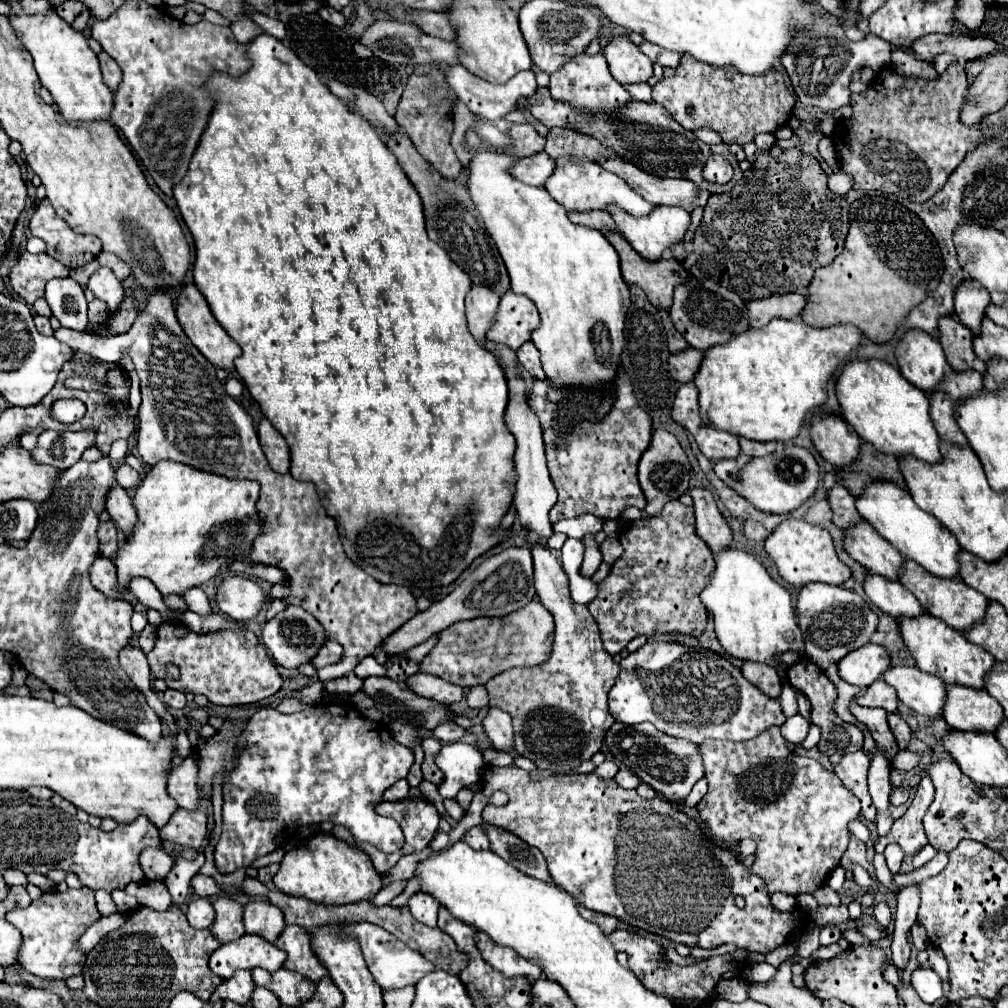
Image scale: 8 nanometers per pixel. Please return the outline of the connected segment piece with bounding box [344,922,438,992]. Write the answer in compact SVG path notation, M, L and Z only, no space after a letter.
M360 922L360 924L354 924L354 926L344 928L344 932L346 932L346 936L358 940L358 944L362 948L362 954L364 954L364 960L366 960L366 966L368 966L374 982L380 986L382 992L404 988L408 984L418 984L418 980L422 980L428 972L438 970L420 952L414 952L404 942L396 940L396 936L392 936L390 932L386 932L384 928L380 928L376 924Z

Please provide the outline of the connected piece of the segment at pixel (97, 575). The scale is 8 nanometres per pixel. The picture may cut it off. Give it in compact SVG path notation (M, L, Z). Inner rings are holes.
M98 556L92 566L90 566L90 580L92 586L100 592L104 592L106 596L114 596L114 598L124 598L130 604L136 604L136 596L128 594L128 592L118 592L116 590L116 566L110 558Z

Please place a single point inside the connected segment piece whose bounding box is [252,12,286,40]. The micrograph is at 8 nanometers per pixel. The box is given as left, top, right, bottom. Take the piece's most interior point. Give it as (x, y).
(272, 26)

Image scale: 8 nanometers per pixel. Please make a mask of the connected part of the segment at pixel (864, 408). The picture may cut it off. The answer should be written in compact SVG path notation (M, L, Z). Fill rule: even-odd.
M852 360L844 366L836 380L836 396L846 422L858 432L864 442L874 444L880 452L892 456L914 454L924 462L938 462L940 436L928 414L926 394L912 386L902 374L884 360Z

